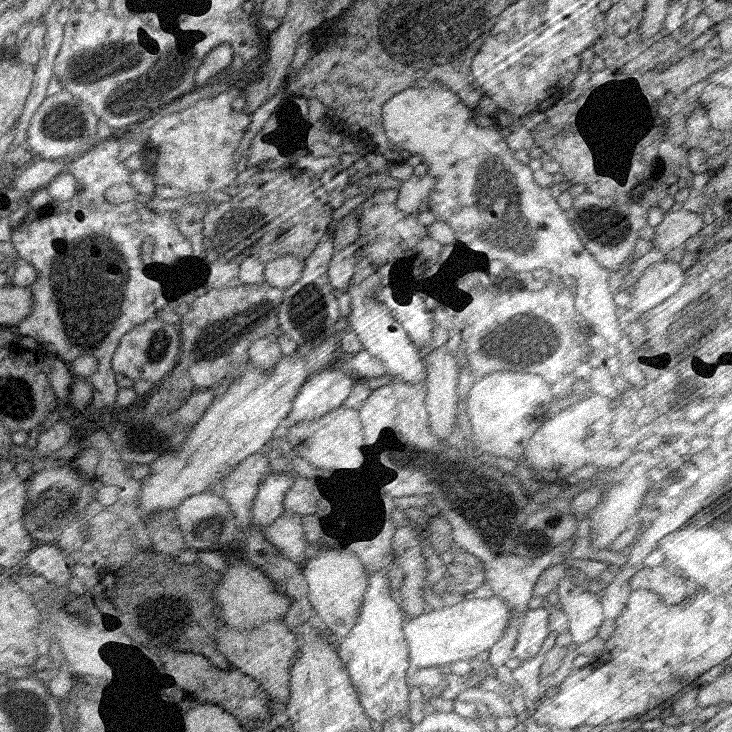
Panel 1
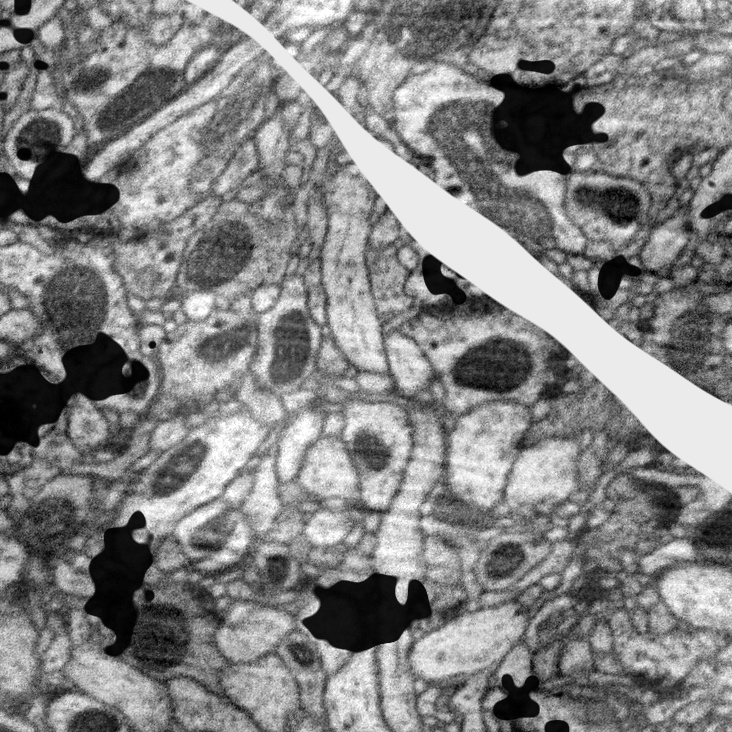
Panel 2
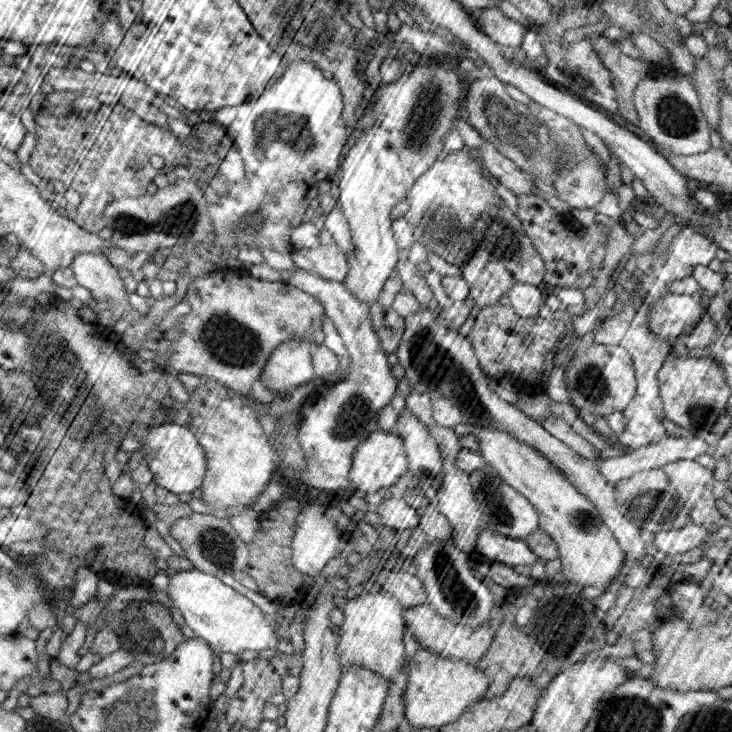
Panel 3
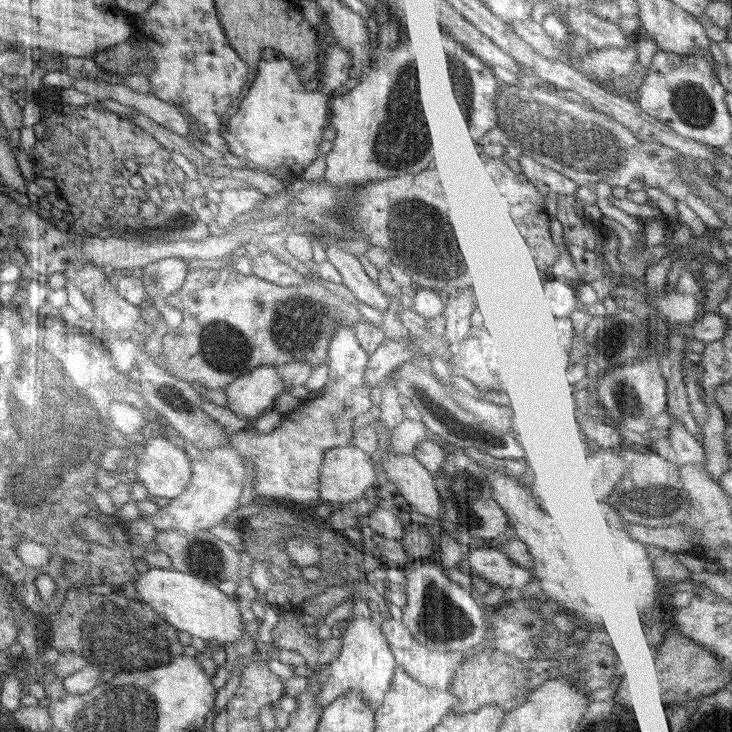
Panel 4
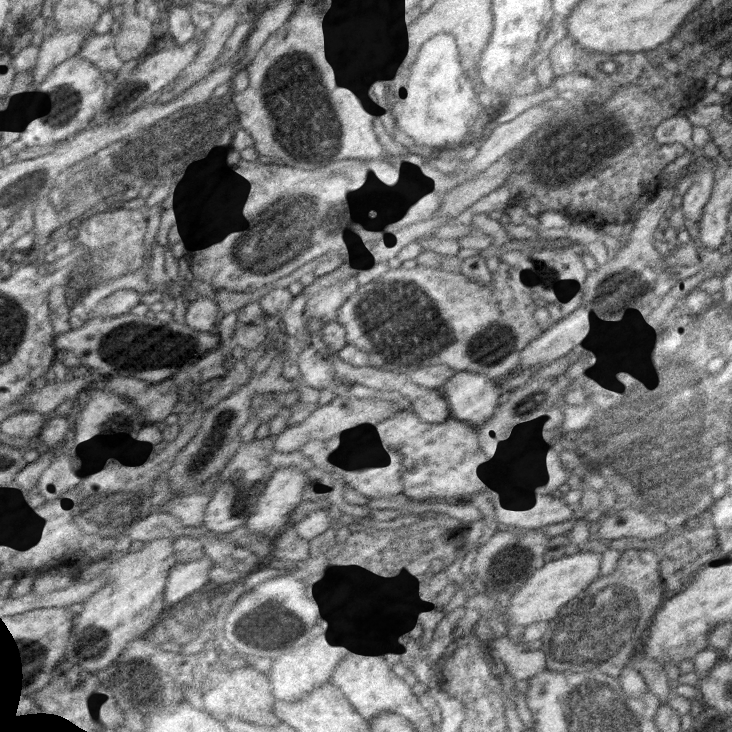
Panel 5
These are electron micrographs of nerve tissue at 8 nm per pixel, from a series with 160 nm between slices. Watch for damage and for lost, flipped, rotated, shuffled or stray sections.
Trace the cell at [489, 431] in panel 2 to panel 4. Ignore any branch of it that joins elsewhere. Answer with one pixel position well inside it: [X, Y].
[217, 476]

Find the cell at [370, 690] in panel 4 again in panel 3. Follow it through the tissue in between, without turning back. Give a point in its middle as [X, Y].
[371, 637]

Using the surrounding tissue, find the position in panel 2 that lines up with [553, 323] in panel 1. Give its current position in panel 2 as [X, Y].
[535, 344]

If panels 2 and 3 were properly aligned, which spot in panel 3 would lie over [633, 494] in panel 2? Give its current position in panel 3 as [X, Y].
[74, 466]

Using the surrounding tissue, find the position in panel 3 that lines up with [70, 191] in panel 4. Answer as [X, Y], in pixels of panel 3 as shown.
[81, 188]

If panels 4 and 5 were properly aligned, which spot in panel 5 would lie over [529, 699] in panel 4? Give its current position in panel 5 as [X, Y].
[183, 693]

